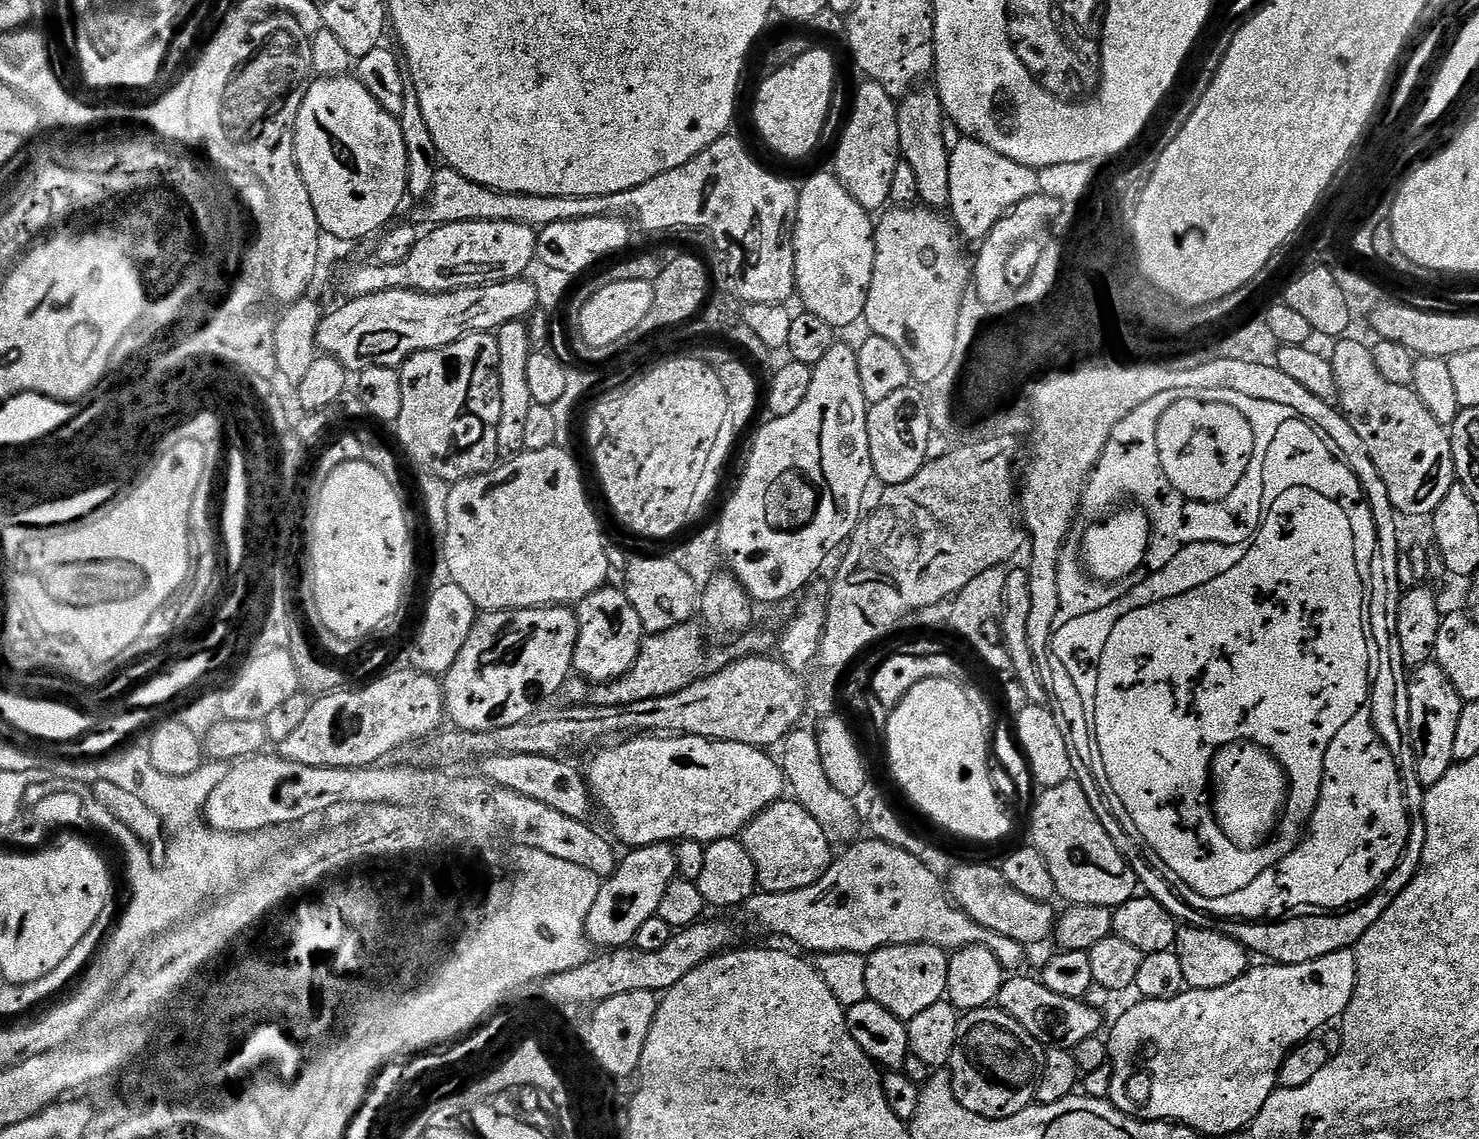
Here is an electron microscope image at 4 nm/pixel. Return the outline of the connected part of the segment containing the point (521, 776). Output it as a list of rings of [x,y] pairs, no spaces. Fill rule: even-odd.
[[[510,754],[509,756],[481,756],[478,761],[479,775],[484,779],[494,782],[498,786],[506,786],[506,790],[514,790],[518,794],[526,794],[526,798],[534,798],[546,806],[556,806],[575,820],[584,820],[587,812],[594,808],[594,800],[590,795],[588,781],[585,773],[576,768],[571,768],[568,764],[563,764],[563,759],[555,756],[527,756],[526,754]]]

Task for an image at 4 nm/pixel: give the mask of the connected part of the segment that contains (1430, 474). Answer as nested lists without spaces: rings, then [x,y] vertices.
[[[1340,338],[1336,341],[1336,349],[1331,352],[1330,359],[1334,366],[1334,378],[1338,381],[1340,391],[1339,411],[1354,434],[1362,438],[1362,446],[1366,446],[1366,454],[1374,462],[1382,482],[1386,486],[1386,494],[1390,498],[1393,509],[1397,513],[1408,515],[1431,516],[1436,508],[1450,494],[1456,483],[1454,458],[1450,450],[1449,429],[1445,425],[1434,422],[1434,414],[1422,406],[1418,394],[1406,386],[1394,386],[1394,382],[1386,382],[1382,378],[1378,366],[1374,366],[1371,347],[1356,340]]]

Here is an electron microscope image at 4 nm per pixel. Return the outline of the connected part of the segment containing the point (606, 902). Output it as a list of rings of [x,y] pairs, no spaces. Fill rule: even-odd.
[[[651,844],[625,853],[614,874],[601,883],[598,898],[594,898],[594,906],[584,923],[584,935],[600,950],[629,947],[642,922],[656,915],[658,902],[662,902],[670,882],[677,879],[676,849],[672,844]]]

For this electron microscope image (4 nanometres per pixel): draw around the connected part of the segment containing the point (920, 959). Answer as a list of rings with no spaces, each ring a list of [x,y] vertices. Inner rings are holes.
[[[895,944],[886,946],[867,957],[866,990],[868,999],[886,1006],[905,1022],[914,1019],[922,1010],[945,999],[948,990],[949,953],[929,944]]]

